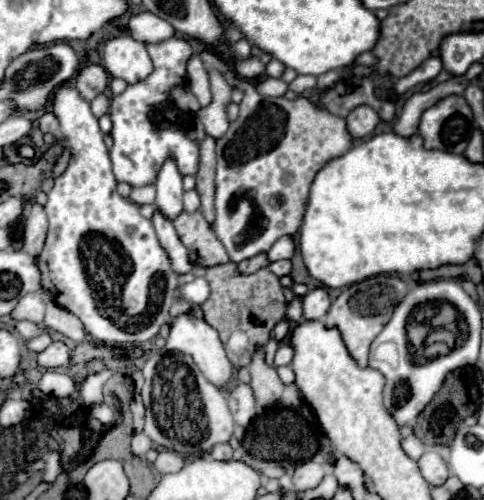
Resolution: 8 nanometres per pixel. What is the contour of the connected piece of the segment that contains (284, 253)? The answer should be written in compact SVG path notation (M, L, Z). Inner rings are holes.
M280 238L280 242L276 242L276 246L272 246L272 250L268 252L268 262L276 262L280 258L292 258L294 254L294 242L288 242L288 238Z

